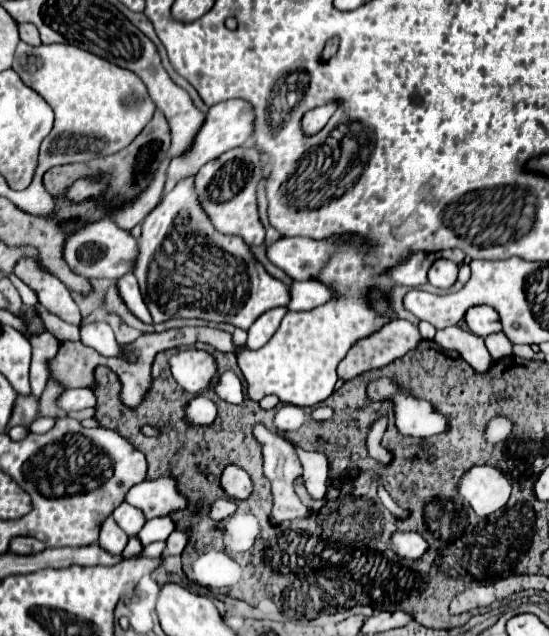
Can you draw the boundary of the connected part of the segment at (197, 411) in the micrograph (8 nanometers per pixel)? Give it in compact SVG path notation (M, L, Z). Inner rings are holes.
M196 396L186 408L186 418L190 424L208 426L216 418L216 406L212 404L212 400L208 400L204 396Z

